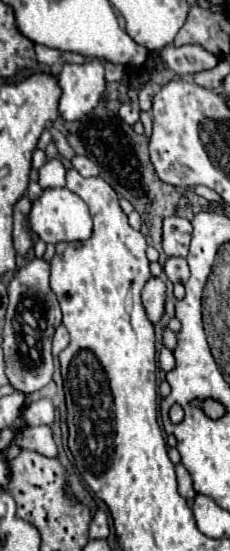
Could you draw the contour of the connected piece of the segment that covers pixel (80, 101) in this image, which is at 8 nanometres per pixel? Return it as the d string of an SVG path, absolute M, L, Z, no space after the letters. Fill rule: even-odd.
M87 57L83 65L65 63L59 71L59 85L63 95L59 99L59 113L67 121L77 121L93 111L105 93L105 69L101 59Z

